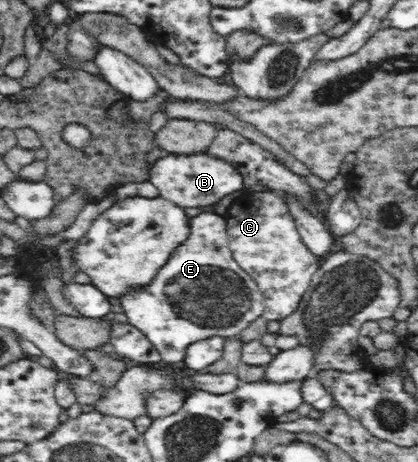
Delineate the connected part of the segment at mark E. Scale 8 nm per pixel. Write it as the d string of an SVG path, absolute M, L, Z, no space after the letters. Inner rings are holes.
M202 212L190 221L190 236L184 245L178 245L166 266L162 266L158 276L144 286L140 292L128 292L120 297L122 312L126 314L130 325L136 326L154 348L161 354L162 360L170 365L182 365L188 348L206 338L236 337L253 320L262 315L265 309L262 291L254 279L238 265L233 251L229 249L227 223L224 216L212 212Z

